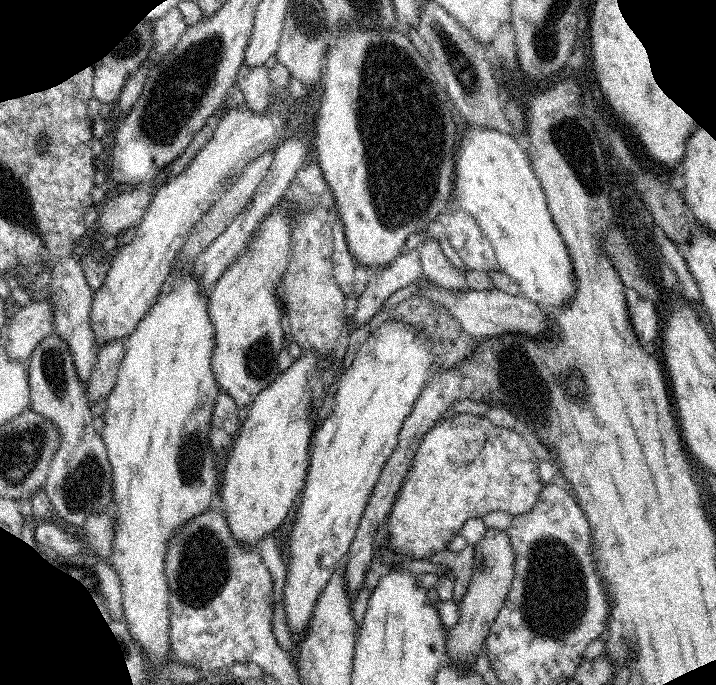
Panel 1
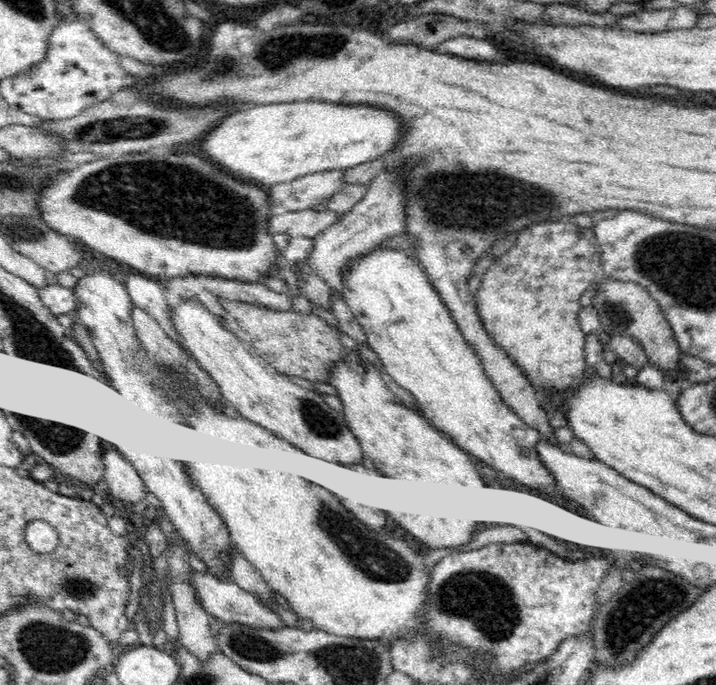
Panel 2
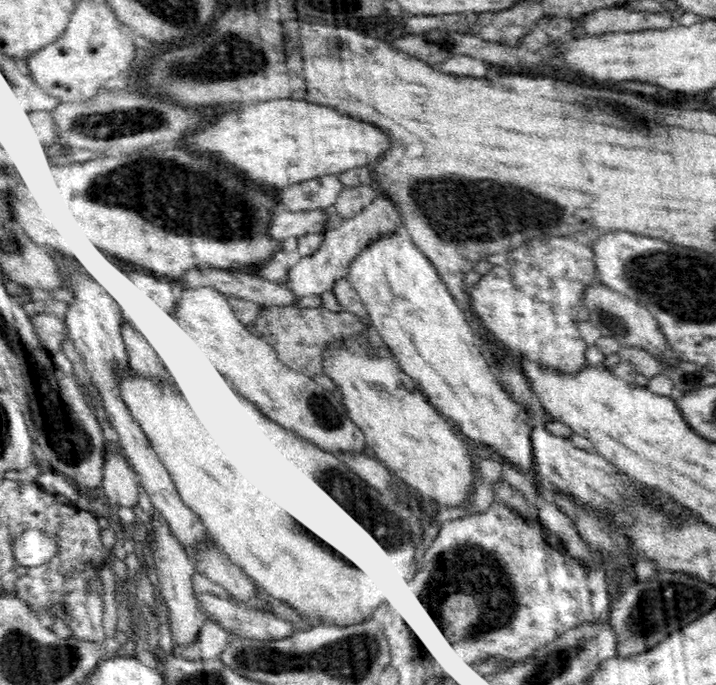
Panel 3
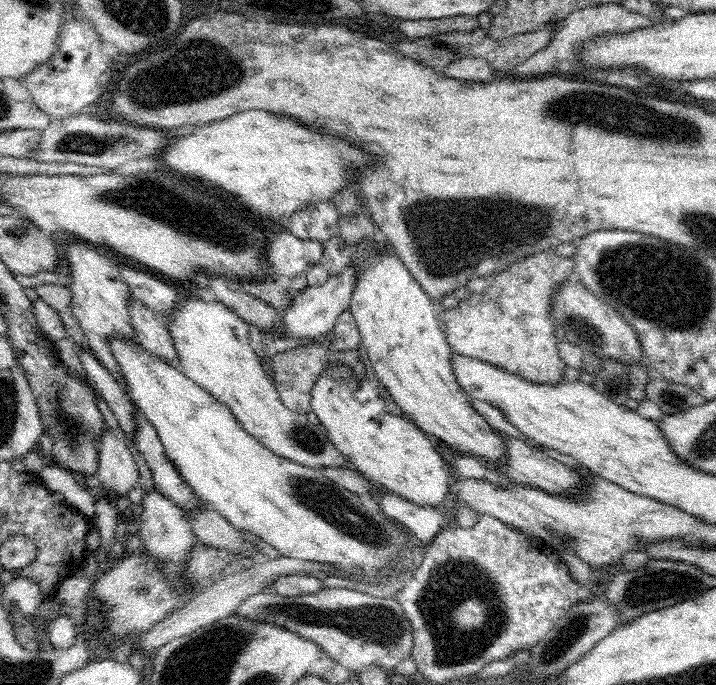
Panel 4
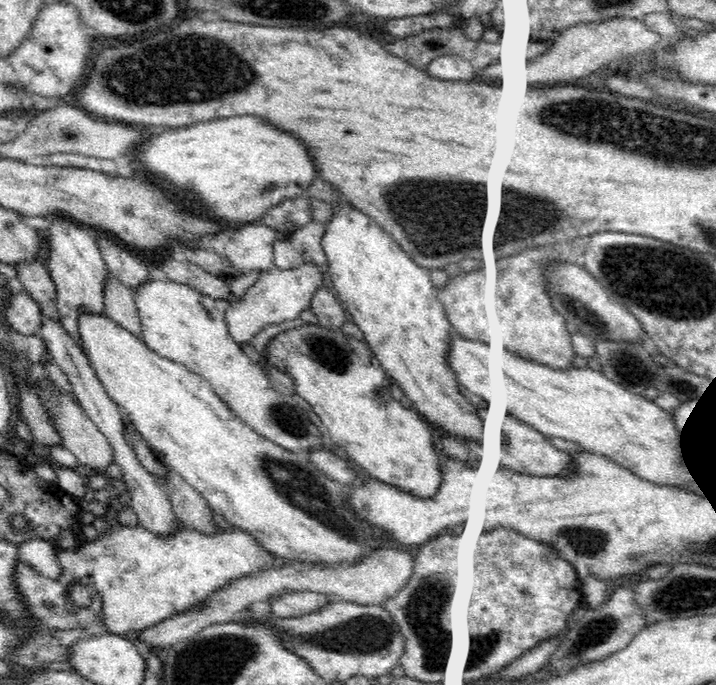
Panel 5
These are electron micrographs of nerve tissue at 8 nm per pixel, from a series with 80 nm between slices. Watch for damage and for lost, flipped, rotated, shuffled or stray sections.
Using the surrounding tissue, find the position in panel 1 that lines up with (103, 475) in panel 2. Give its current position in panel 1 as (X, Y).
(131, 179)

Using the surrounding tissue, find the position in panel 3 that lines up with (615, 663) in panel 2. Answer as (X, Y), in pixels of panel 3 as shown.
(624, 667)

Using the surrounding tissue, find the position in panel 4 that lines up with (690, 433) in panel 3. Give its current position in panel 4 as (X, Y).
(680, 454)

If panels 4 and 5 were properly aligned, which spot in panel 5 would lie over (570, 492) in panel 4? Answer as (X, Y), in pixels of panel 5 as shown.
(587, 489)

